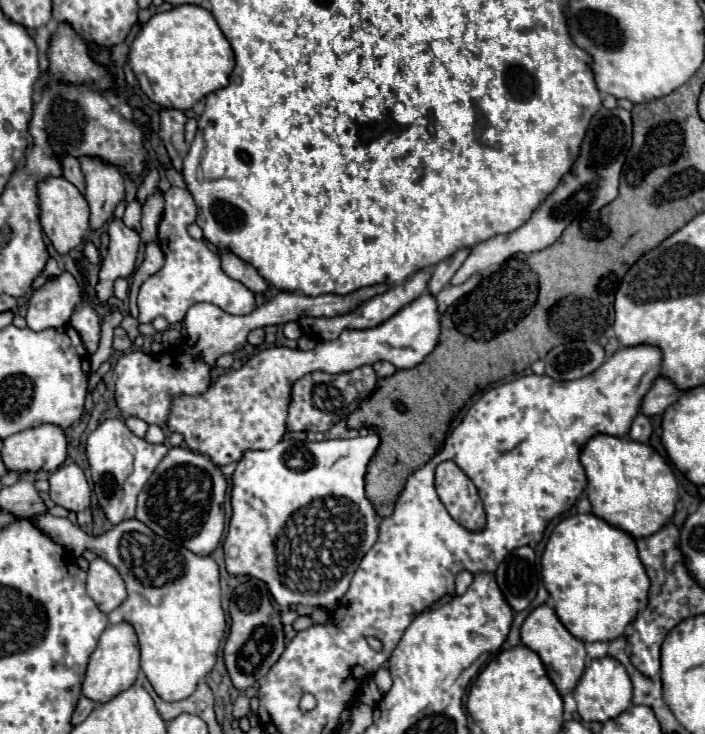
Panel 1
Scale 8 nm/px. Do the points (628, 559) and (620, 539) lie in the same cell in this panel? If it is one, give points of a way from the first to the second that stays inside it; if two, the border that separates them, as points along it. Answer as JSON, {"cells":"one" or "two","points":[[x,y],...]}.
{"cells":"one","points":[[622,549]]}

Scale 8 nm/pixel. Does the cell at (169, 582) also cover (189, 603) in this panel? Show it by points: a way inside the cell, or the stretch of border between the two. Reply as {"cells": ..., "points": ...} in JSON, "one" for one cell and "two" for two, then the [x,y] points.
{"cells":"one","points":[[191,604]]}

